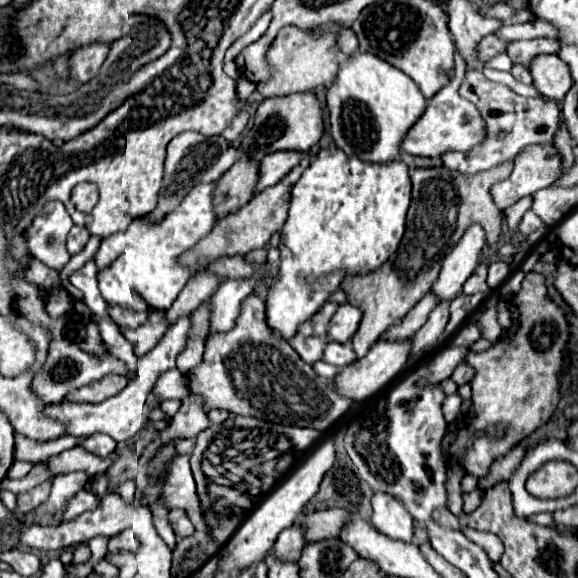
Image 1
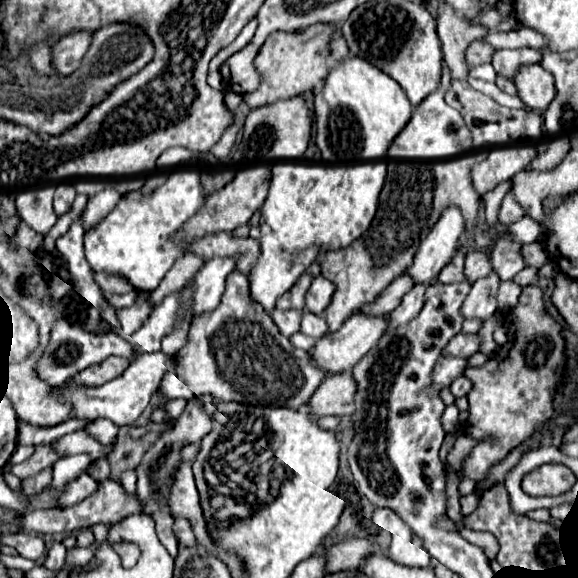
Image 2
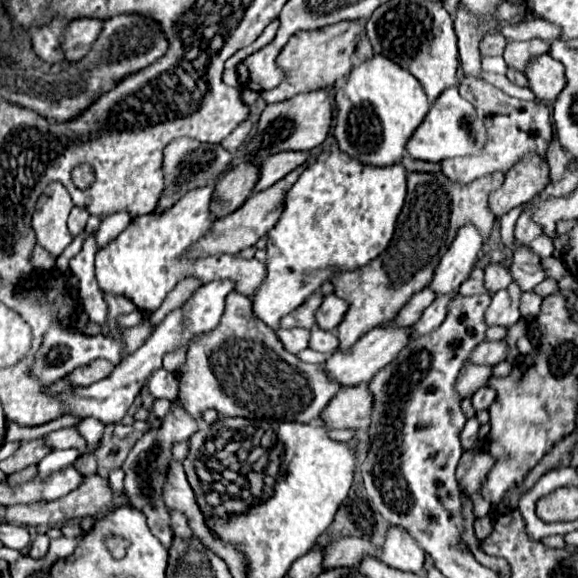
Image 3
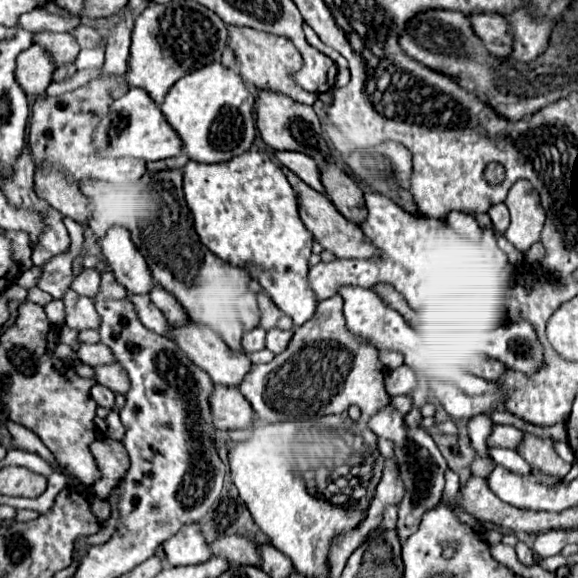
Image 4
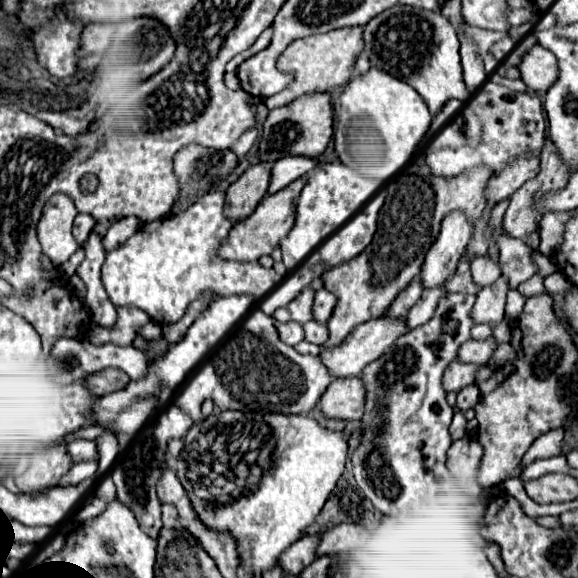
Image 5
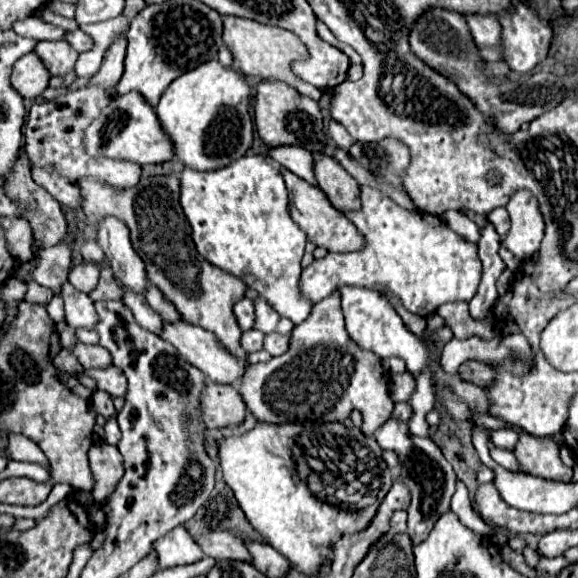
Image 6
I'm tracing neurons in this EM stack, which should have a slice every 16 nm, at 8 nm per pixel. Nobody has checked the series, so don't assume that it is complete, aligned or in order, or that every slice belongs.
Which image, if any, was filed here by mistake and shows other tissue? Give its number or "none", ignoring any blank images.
none

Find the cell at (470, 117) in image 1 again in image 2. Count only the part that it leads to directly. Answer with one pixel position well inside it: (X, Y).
(438, 132)

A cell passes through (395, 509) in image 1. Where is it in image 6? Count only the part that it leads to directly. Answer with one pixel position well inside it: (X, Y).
(176, 549)

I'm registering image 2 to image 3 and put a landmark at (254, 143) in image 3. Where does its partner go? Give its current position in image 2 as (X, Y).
(243, 152)

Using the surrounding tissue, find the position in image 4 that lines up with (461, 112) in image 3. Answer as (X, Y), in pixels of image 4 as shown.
(125, 110)

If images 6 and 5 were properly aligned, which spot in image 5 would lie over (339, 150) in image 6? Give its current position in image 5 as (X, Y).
(246, 158)

